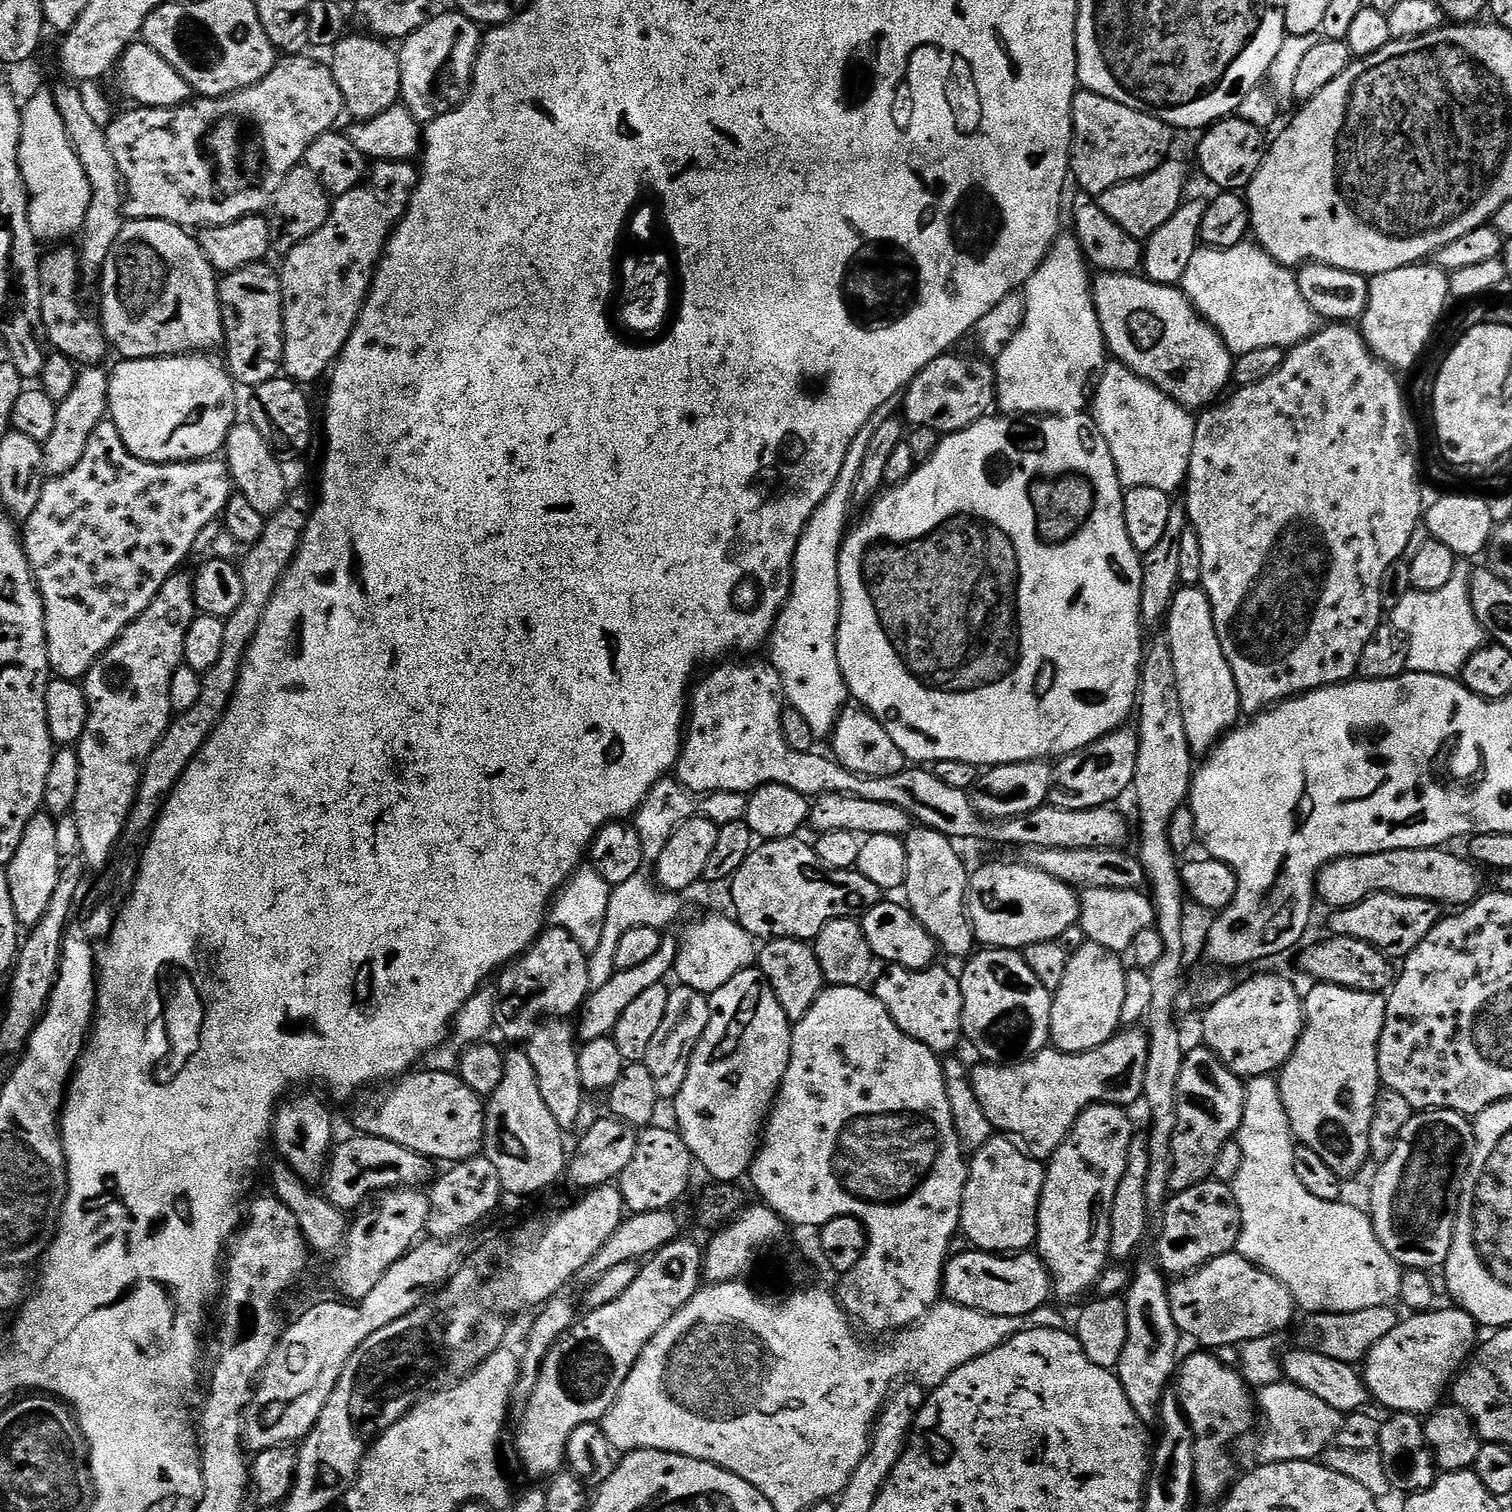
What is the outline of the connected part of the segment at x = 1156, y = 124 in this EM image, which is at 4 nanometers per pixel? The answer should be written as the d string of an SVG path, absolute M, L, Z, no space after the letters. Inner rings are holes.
M1077 91L1072 103L1070 172L1088 194L1099 194L1127 180L1150 174L1169 159L1173 129L1150 112L1140 112L1097 92Z

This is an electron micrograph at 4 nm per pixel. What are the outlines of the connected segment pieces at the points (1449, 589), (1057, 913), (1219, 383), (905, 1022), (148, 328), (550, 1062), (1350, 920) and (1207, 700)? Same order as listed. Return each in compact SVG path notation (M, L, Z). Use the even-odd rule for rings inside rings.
M1457 563L1454 578L1446 582L1438 590L1429 592L1408 591L1390 611L1390 622L1408 639L1408 671L1438 674L1439 676L1459 677L1463 673L1470 654L1483 648L1486 643L1486 631L1474 614L1474 606L1470 602L1470 568L1467 563Z
M1023 862L1015 863L984 864L977 872L975 869L971 873L968 882L968 919L972 921L972 929L981 945L1022 950L1034 942L1059 940L1063 932L1079 921L1080 897L1077 889L1058 878L1050 878L1050 874L1042 874L1042 870L1029 868Z
M1100 272L1092 281L1092 297L1096 303L1096 313L1098 314L1100 325L1104 331L1104 338L1108 345L1109 353L1111 353L1119 363L1131 368L1134 374L1138 374L1143 380L1148 380L1154 386L1158 386L1165 394L1170 398L1174 398L1184 408L1189 410L1203 410L1209 407L1209 405L1221 395L1219 392L1227 386L1228 380L1230 384L1230 381L1234 376L1234 357L1232 351L1228 349L1226 342L1220 337L1219 330L1205 319L1205 317L1200 315L1199 310L1193 306L1191 300L1184 295L1179 287L1170 284L1159 284L1140 274L1129 274L1127 272Z
M897 964L885 967L884 973L880 977L877 975L876 988L874 994L886 1006L890 1018L894 1018L896 1025L907 1032L909 1036L922 1042L932 1052L937 1054L952 1054L957 1051L956 1047L962 1044L962 1033L964 1031L964 1019L962 1018L962 990L960 981L955 975L951 976L946 969L941 966L930 968L903 968Z
M128 220L124 229L118 234L118 238L114 238L114 246L110 246L110 254L106 257L104 270L98 281L99 288L100 312L98 311L98 319L104 328L104 336L115 351L117 348L121 352L119 355L125 360L152 360L156 356L208 354L223 345L224 323L218 298L218 273L206 258L204 251L200 249L199 239L189 229L182 228L179 224L171 224L165 220Z
M549 1018L534 1030L526 1042L526 1051L534 1070L538 1074L538 1090L542 1090L542 1099L554 1114L554 1122L565 1130L571 1130L584 1112L586 1093L582 1086L582 1077L578 1074L578 1036L567 1019Z
M1378 892L1349 908L1335 909L1328 920L1327 931L1334 936L1370 942L1370 946L1382 950L1390 958L1403 958L1416 949L1418 942L1422 942L1426 934L1430 934L1438 919L1436 909L1438 904L1434 900L1406 898L1390 892Z
M1177 587L1176 596L1168 608L1167 624L1166 635L1170 654L1174 654L1174 675L1178 677L1178 699L1182 702L1186 738L1193 753L1207 754L1225 734L1237 727L1242 709L1230 662L1226 662L1222 642L1218 642L1210 598L1204 593L1203 587Z

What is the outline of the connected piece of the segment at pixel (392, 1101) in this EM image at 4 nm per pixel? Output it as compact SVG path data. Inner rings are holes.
M420 1071L399 1077L373 1112L368 1108L358 1109L355 1131L398 1142L398 1146L406 1146L406 1150L414 1150L436 1162L455 1162L481 1155L485 1101L456 1072Z

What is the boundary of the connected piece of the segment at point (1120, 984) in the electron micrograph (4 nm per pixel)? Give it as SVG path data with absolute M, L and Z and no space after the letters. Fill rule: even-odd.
M1085 942L1077 952L1068 957L1066 975L1062 977L1062 986L1052 997L1052 1013L1050 1014L1051 1043L1061 1052L1089 1052L1094 1046L1102 1046L1111 1036L1115 1036L1121 1027L1122 1001L1126 999L1126 964L1115 952L1106 950L1106 946L1098 946Z

